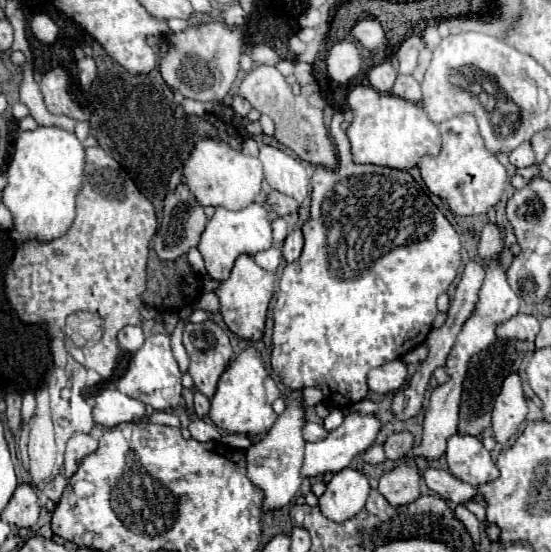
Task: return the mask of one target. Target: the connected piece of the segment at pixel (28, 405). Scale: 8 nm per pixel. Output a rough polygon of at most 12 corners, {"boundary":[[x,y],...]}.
{"boundary":[[28,392],[22,398],[22,422],[34,416],[36,400]]}

